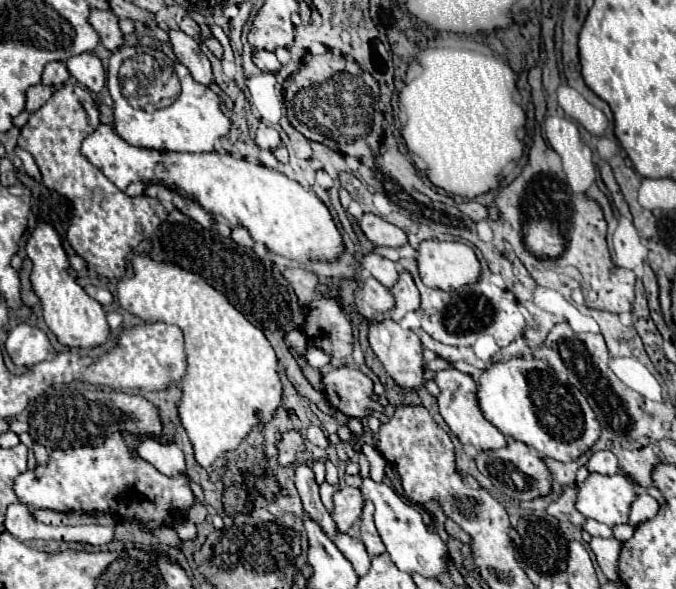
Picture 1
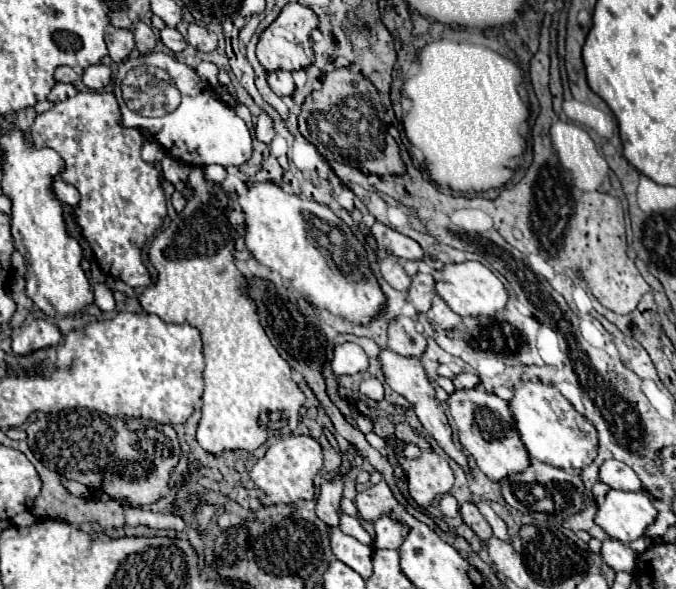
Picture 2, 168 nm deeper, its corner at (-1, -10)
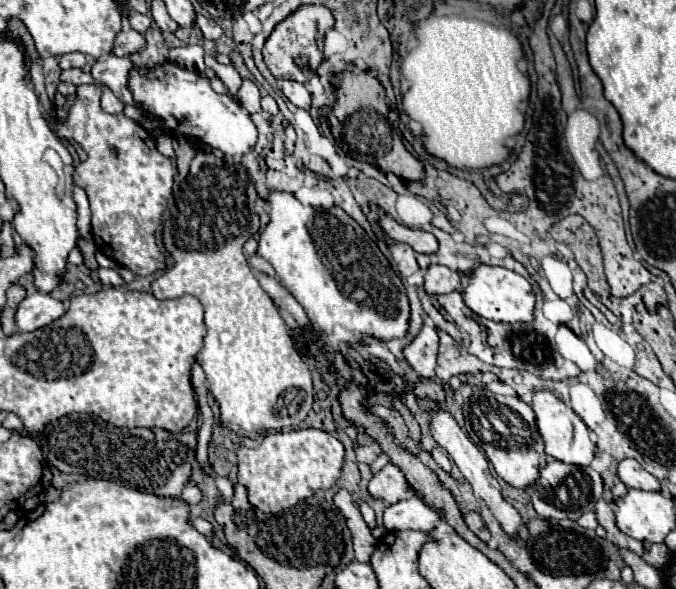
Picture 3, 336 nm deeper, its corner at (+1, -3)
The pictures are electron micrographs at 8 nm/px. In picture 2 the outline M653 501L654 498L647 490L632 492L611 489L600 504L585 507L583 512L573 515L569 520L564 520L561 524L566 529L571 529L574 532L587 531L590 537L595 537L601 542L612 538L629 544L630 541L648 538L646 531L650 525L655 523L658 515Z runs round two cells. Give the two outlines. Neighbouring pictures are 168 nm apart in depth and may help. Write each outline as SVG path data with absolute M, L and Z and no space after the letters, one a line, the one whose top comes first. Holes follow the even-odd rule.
M611 489L598 504L595 521L612 539L622 543L648 538L646 531L658 515L653 501L647 490L632 492Z
M598 504L589 505L589 507L584 508L583 512L573 515L569 520L564 520L561 524L566 529L571 529L571 531L574 532L580 530L587 531L590 537L595 537L601 542L611 539L612 537L608 535L601 526L597 525L597 522L595 521L596 511L598 511Z

